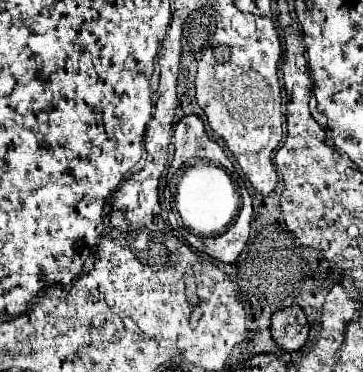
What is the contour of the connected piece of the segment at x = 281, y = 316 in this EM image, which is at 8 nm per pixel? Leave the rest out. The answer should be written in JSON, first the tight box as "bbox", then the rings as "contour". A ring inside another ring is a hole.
{"bbox":[270,305,308,353],"contour":[[[290,305],[286,309],[276,311],[272,315],[270,333],[280,349],[288,353],[298,351],[308,339],[308,321],[304,311],[298,305]]]}

